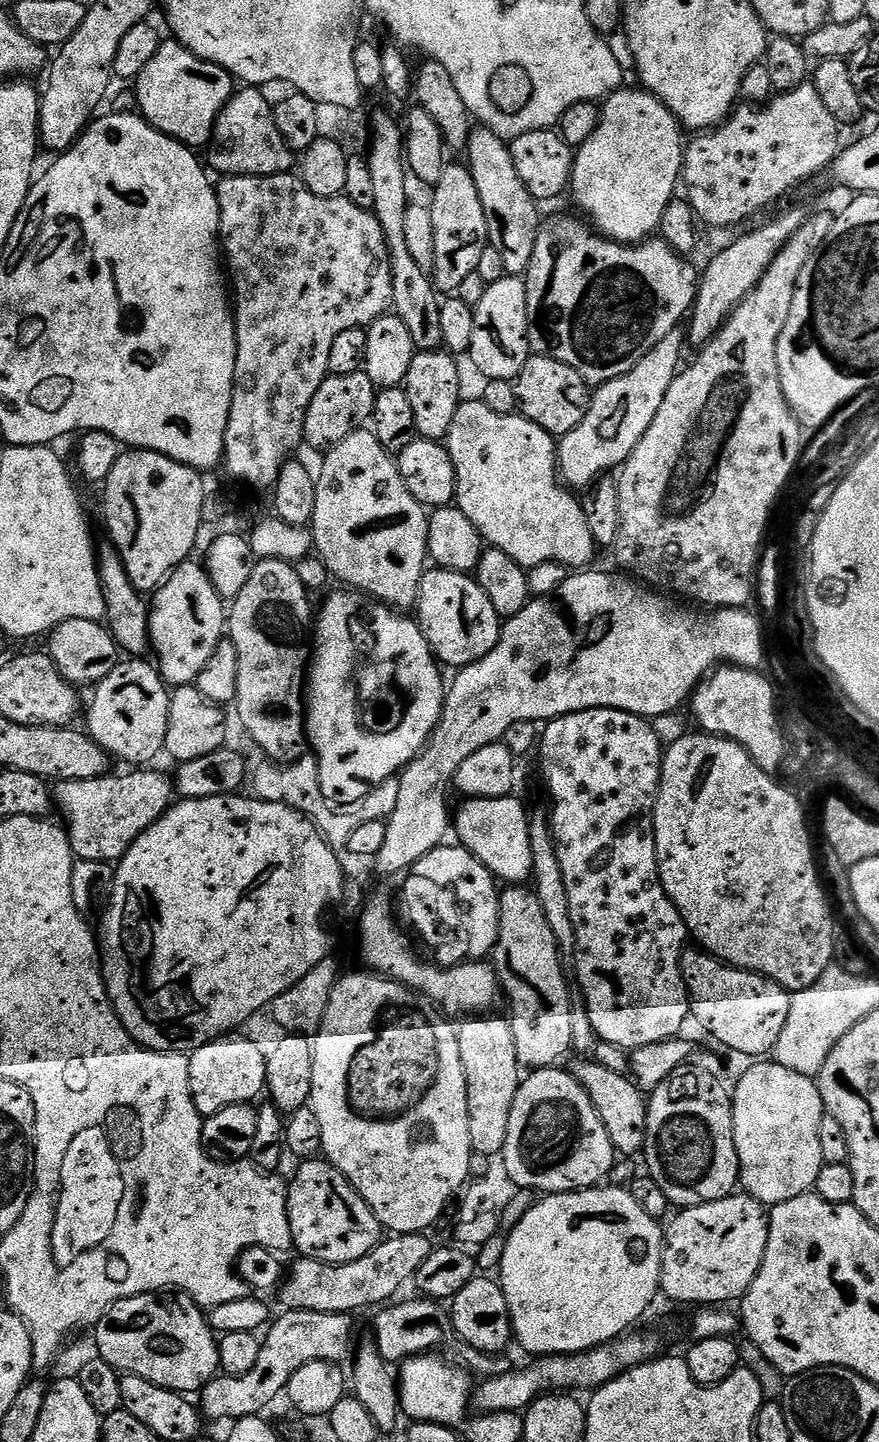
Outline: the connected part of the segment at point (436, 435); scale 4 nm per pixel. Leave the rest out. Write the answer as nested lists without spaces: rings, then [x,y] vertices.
[[[444,350],[417,351],[410,362],[410,370],[406,370],[402,389],[409,399],[414,432],[419,439],[443,441],[450,430],[450,422],[454,422],[456,408],[462,403],[460,372],[451,358]]]

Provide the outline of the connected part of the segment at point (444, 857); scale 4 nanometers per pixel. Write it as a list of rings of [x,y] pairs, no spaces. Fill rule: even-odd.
[[[448,847],[435,848],[430,854],[426,854],[426,858],[408,869],[403,877],[404,885],[400,888],[400,908],[398,904],[399,919],[405,925],[408,923],[420,935],[422,943],[432,947],[432,952],[436,955],[435,963],[441,968],[455,968],[457,964],[465,962],[483,961],[483,956],[485,959],[496,945],[499,916],[498,884],[492,873],[465,848]]]

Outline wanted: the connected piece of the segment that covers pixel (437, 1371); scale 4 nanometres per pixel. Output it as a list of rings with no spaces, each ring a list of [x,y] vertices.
[[[440,1354],[407,1357],[398,1368],[398,1401],[400,1412],[408,1415],[412,1422],[421,1424],[442,1424],[457,1426],[470,1412],[470,1397],[474,1391],[473,1381],[468,1381],[469,1373],[463,1367],[455,1368],[447,1364]]]

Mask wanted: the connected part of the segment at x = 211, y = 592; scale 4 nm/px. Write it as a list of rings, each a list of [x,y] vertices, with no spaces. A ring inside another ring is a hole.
[[[189,558],[178,565],[168,579],[156,589],[150,601],[148,613],[148,639],[151,651],[156,651],[155,667],[158,669],[161,680],[168,686],[188,686],[198,678],[202,666],[210,660],[213,653],[222,643],[226,632],[226,604],[221,600],[209,582],[208,573],[201,563]]]

